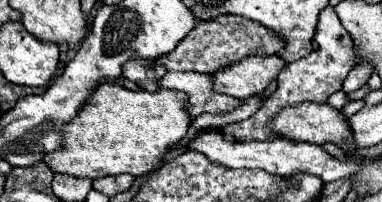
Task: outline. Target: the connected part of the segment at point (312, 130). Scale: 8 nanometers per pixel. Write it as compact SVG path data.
M301 103L285 107L273 117L271 129L293 141L307 141L315 145L323 143L353 143L349 121L339 109L319 103Z

